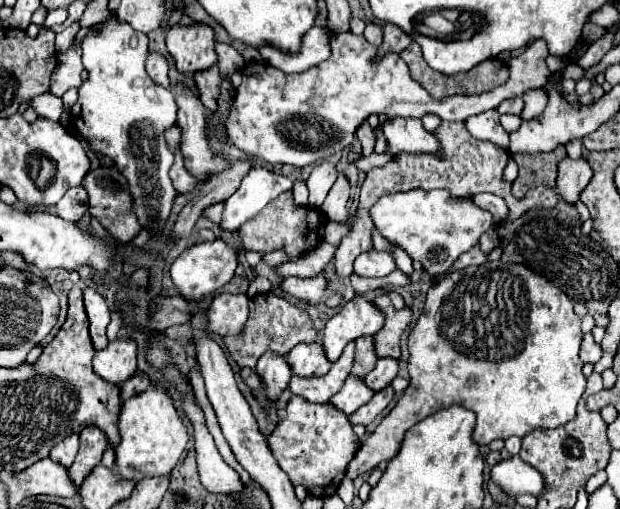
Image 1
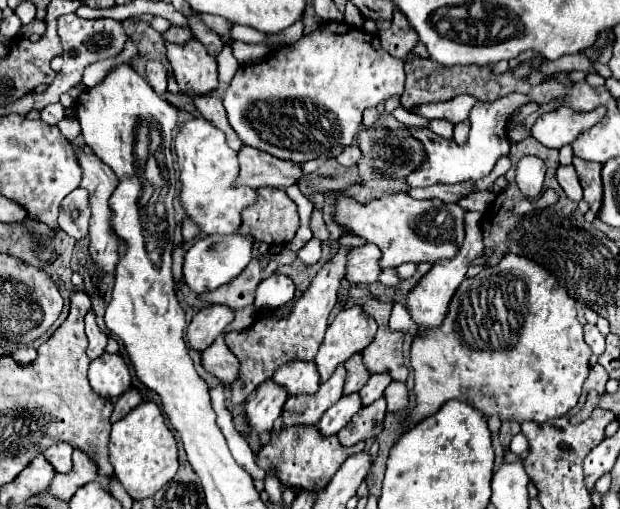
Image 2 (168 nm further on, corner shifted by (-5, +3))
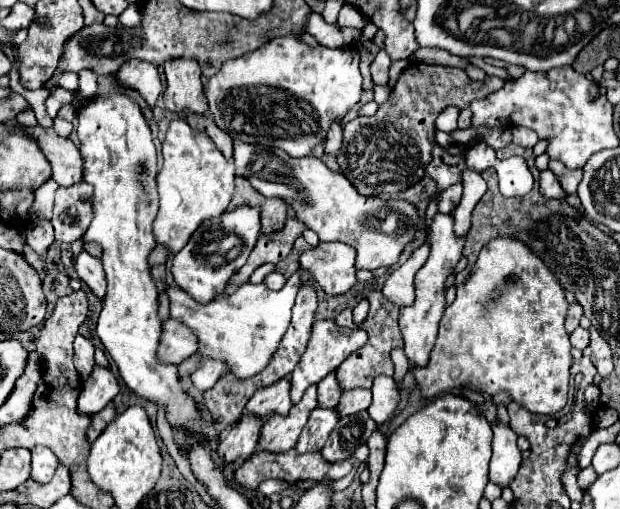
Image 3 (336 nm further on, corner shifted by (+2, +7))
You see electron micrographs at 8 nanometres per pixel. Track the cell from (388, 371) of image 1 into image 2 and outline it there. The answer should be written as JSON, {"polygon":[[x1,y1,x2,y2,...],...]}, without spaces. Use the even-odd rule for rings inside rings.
{"polygon":[[373,374,369,378,369,382,359,390,359,396,363,398,363,406,373,404,377,398,383,396,383,390,387,388,387,384,391,382,389,374]]}

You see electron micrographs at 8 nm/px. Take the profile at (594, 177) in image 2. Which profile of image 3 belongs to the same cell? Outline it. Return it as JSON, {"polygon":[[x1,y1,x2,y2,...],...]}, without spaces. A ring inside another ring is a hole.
{"polygon":[[550,160,550,170,558,176,560,184,564,186,564,190,566,190,568,194,576,196,576,190,578,190,578,184,582,182,584,170,582,170,582,168,570,170,570,168,564,166,564,162,560,162,560,160]]}

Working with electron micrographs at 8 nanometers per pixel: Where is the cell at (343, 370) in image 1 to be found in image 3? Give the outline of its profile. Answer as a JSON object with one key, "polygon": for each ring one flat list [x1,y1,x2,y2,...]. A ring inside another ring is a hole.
{"polygon":[[310,386,302,400,292,406,292,410,286,416,272,414,266,418,264,428,260,432,258,448,260,450,270,450,270,452,284,452,294,448,298,442,298,436,302,428,308,422,308,414,318,406,318,386]]}

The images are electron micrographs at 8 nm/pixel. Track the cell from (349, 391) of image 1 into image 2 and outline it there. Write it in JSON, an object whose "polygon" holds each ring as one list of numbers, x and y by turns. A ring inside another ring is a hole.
{"polygon":[[359,394,345,396,339,402,335,402,335,406,331,406,331,410,327,410,327,414,323,414,317,428,323,432,323,436,335,436,359,408,361,408]]}

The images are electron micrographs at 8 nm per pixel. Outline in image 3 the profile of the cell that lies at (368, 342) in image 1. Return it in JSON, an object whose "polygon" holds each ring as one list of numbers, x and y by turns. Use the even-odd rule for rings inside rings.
{"polygon":[[336,372,328,374,326,378,320,380,318,384,318,398,320,398,320,408,332,408,332,406,338,406,340,402,340,396,342,396,342,388,336,380]]}

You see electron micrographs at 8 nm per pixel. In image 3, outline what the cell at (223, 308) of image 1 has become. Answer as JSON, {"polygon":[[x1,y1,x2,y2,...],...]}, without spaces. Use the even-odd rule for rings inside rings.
{"polygon":[[168,318,164,320,162,340,160,340,160,360,180,364,182,360,190,358,198,350,198,336,186,324]]}

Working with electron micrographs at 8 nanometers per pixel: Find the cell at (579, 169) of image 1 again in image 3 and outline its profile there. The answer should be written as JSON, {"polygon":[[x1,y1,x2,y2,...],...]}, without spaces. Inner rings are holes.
{"polygon":[[552,170,540,172,540,192,546,198,566,198,566,192,560,186,560,182,558,182,558,178,556,178,556,174]]}

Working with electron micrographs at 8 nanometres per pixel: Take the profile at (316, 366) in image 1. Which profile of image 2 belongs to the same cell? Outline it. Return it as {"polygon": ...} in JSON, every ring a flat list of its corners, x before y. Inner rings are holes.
{"polygon":[[295,360,291,364,281,366,273,374,273,382,283,386,289,396,315,394,319,388,319,374,317,374,317,368,313,362]]}

